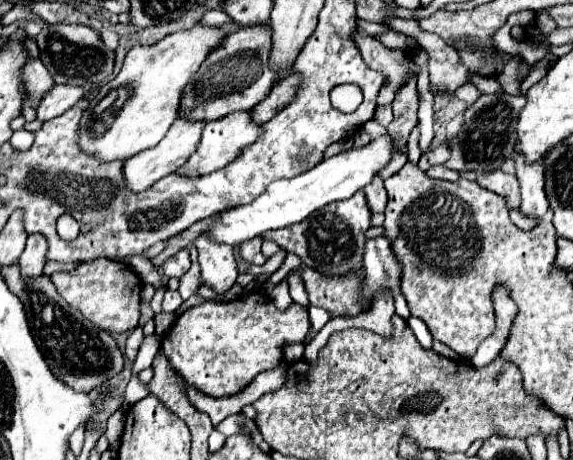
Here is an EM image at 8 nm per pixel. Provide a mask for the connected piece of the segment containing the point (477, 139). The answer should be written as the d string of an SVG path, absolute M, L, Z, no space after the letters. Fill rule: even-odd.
M506 91L494 95L482 93L474 105L464 111L462 131L450 143L450 159L444 163L454 171L494 171L498 163L512 159L516 153L516 117L526 105L526 97L514 97Z

